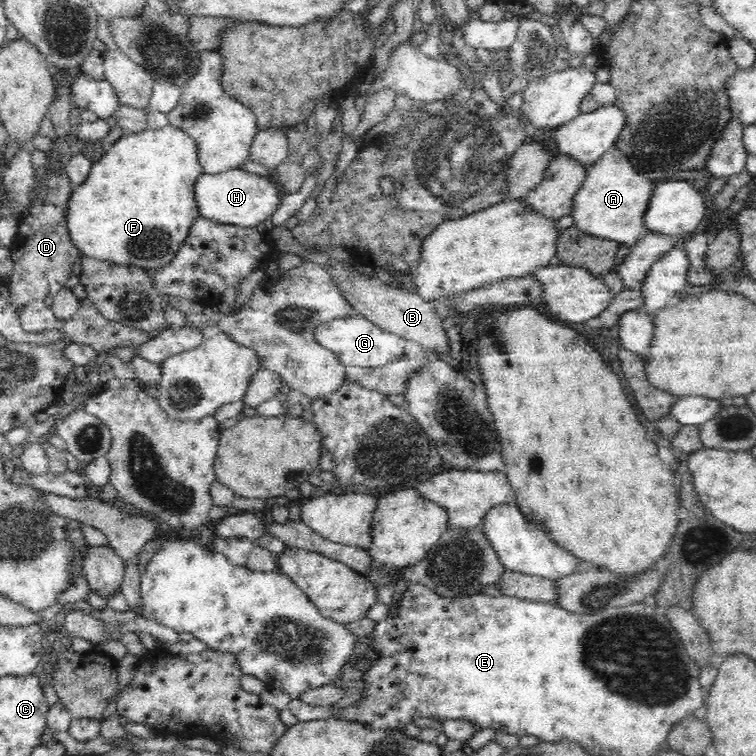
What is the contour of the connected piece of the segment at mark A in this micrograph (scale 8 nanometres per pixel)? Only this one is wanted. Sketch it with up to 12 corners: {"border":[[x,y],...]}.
{"border":[[615,148],[590,166],[571,213],[632,246],[659,183]]}

